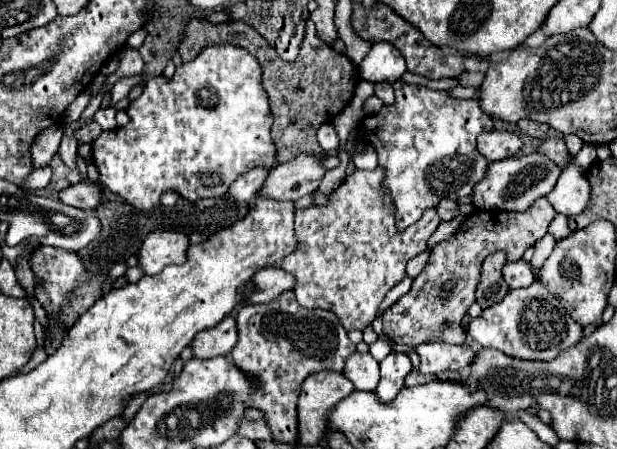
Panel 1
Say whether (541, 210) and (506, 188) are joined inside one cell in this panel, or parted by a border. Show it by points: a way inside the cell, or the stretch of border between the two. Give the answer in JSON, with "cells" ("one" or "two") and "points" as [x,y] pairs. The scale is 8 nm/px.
{"cells":"two","points":[[475,210],[487,209],[522,212],[529,209],[534,204],[534,201],[546,197]]}

